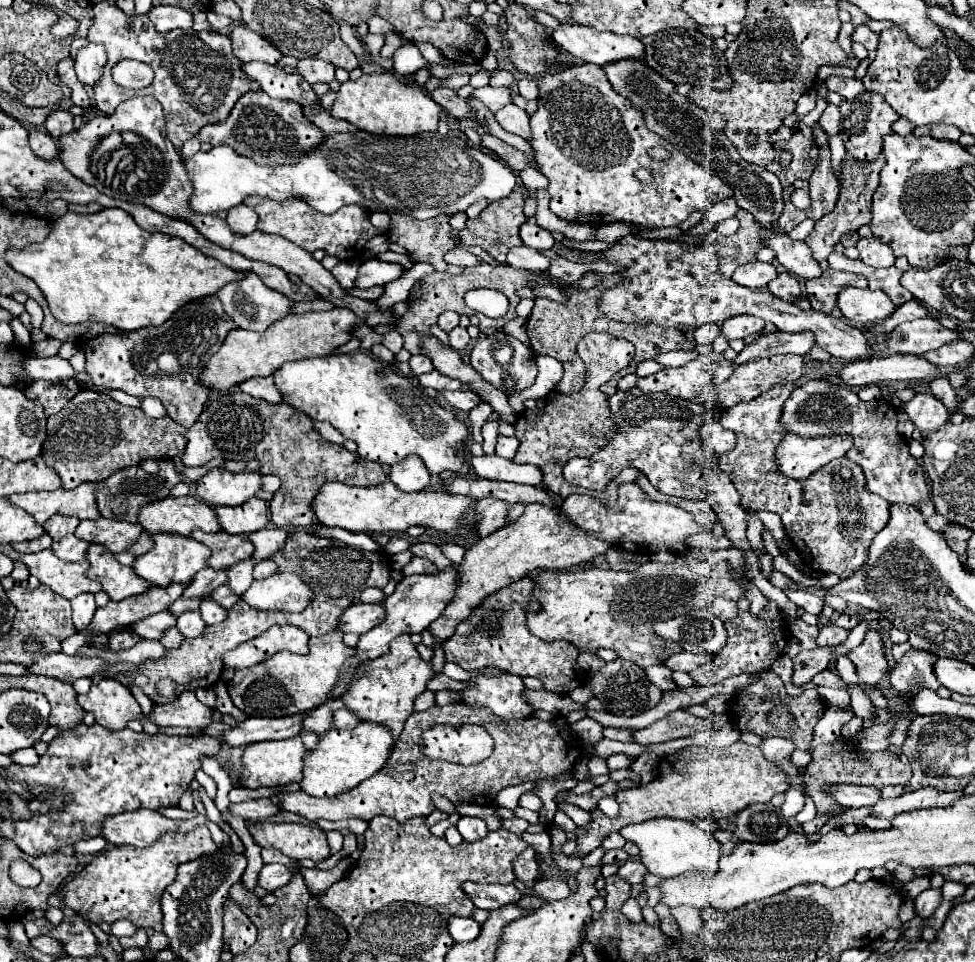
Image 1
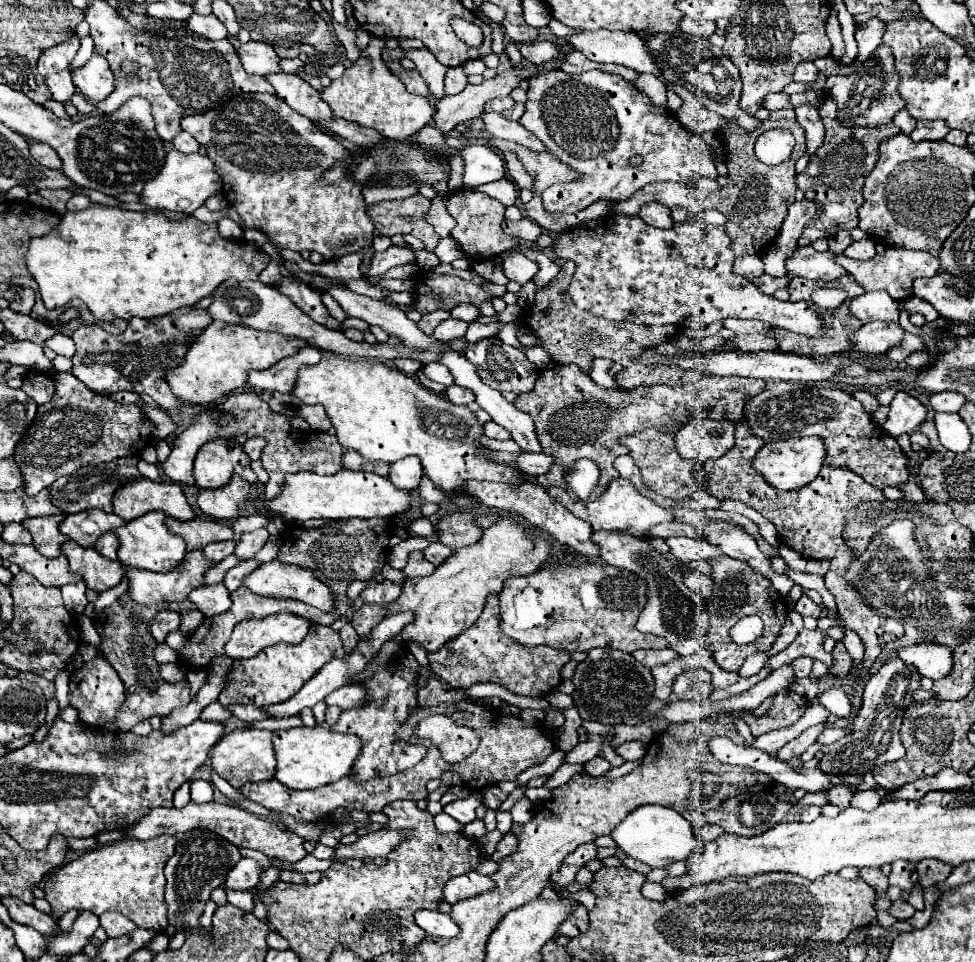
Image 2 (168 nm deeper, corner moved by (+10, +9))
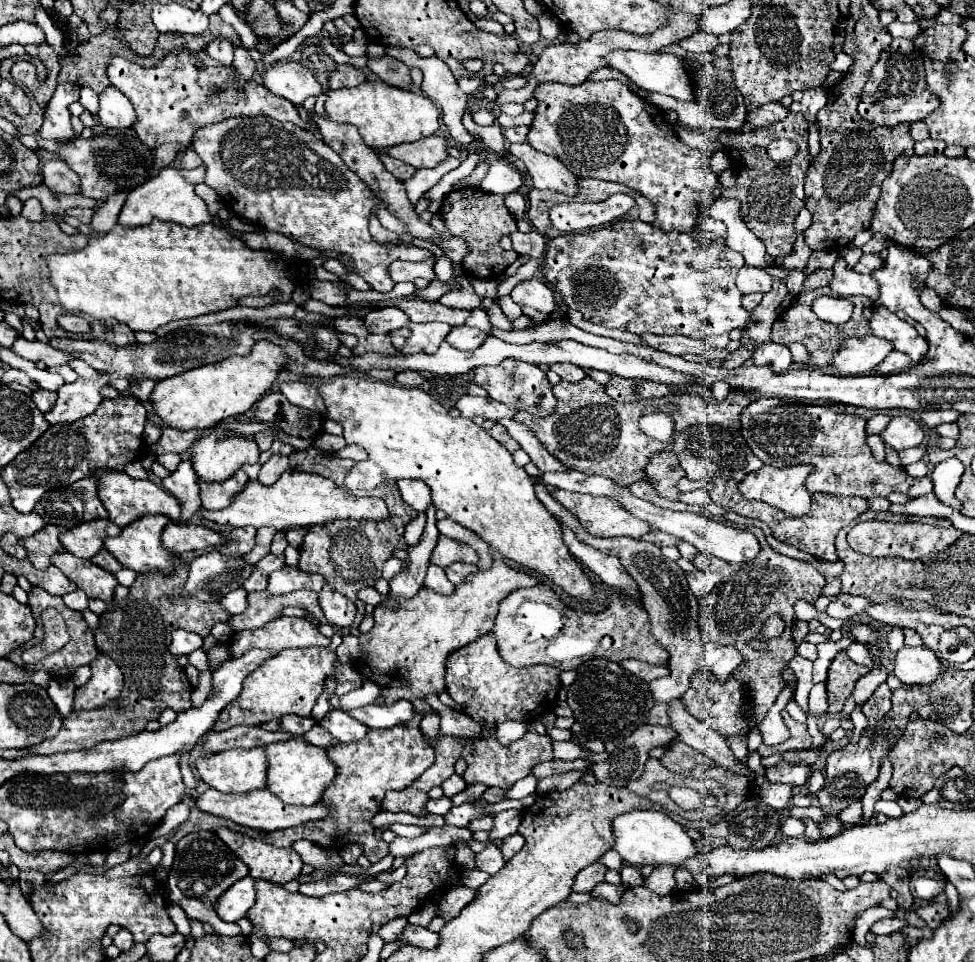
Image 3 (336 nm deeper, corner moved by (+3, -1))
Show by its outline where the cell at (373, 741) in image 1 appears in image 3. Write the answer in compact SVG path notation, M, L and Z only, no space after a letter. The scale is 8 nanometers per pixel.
M305 740L291 742L275 742L265 746L267 754L267 790L271 790L285 804L301 804L313 806L321 800L323 790L335 778L335 766L327 758L325 748L307 744Z

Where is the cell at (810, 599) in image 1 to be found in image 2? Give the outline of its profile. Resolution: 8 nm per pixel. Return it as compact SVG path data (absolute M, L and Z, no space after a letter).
M802 594L802 598L796 602L794 610L802 616L814 616L814 618L820 618L820 614L822 614L822 606L812 602L812 598L808 598L806 594Z

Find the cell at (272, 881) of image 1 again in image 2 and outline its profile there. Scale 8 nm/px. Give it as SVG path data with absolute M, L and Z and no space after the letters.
M242 858L226 876L226 888L232 890L254 890L254 886L260 882L262 868L252 858Z

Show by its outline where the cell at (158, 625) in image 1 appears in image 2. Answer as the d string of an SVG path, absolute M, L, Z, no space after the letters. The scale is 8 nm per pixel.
M160 610L150 624L150 634L154 636L156 642L164 642L166 634L172 630L178 630L178 626L180 626L180 616L176 612Z

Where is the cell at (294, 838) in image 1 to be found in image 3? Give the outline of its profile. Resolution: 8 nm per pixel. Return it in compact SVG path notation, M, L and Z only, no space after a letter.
M219 828L217 836L237 854L241 862L245 862L253 878L263 878L275 884L285 884L299 878L303 862L293 848L275 848L229 828Z

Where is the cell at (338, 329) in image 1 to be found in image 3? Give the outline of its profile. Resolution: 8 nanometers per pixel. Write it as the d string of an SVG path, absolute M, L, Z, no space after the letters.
M263 340L253 346L249 356L231 356L223 362L199 366L157 382L151 392L153 410L165 426L175 430L211 428L221 420L247 412L271 388L285 360L287 354L283 354L283 348Z

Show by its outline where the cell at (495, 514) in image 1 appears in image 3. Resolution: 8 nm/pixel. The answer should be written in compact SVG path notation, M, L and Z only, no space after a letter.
M439 536L437 546L435 546L433 554L431 554L431 564L441 566L441 568L447 568L453 562L477 564L479 562L479 556L477 556L477 552L471 546L467 546L463 542L451 540L447 536Z

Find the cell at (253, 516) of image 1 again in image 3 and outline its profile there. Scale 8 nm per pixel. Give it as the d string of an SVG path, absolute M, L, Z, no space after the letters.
M243 470L235 472L227 482L215 482L211 486L205 486L205 482L199 482L199 496L201 506L205 510L221 510L231 504L231 498L243 490L247 484L247 474Z

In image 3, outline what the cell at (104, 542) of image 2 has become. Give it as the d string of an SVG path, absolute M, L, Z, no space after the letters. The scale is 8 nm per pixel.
M103 548L103 550L99 550L99 554L97 554L97 556L93 556L93 558L91 558L91 562L93 562L93 564L97 564L97 566L101 566L101 568L103 568L103 570L107 570L107 572L113 572L113 574L115 574L117 570L121 570L121 568L123 568L119 562L115 562L115 558L113 558L105 548Z

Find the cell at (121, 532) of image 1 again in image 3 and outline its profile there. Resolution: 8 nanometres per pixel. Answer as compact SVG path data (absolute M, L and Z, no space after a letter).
M91 520L83 522L71 530L65 530L59 536L61 546L77 558L93 558L101 548L107 536L117 536L121 528L111 520Z

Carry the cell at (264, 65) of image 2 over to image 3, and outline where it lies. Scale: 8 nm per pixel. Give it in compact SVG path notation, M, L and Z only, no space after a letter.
M275 62L263 74L263 84L277 96L287 98L295 106L301 106L309 96L323 92L321 82L299 62Z

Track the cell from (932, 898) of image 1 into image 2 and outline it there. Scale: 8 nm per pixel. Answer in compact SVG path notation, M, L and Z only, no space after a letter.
M896 900L896 902L892 902L892 908L890 908L890 914L892 914L894 918L898 918L898 920L906 920L906 918L910 918L914 912L916 912L916 908L914 908L908 900Z

